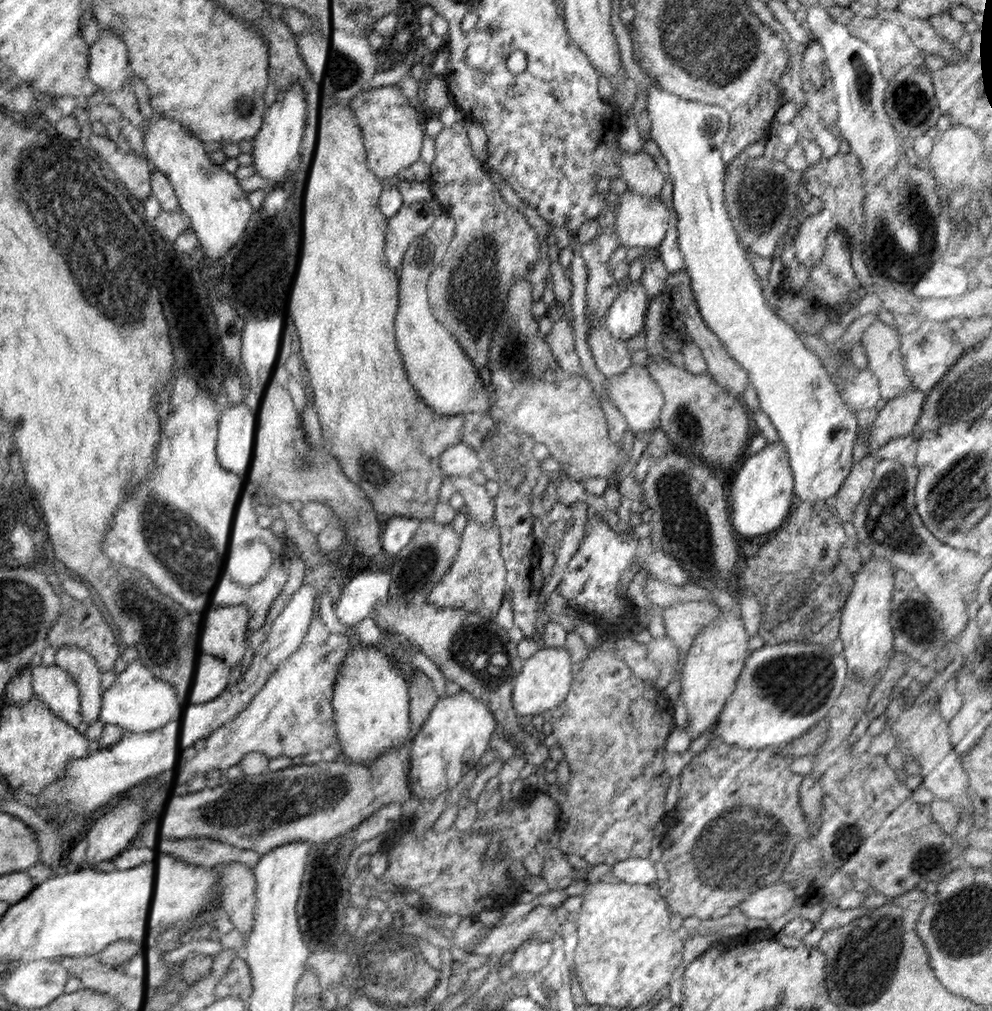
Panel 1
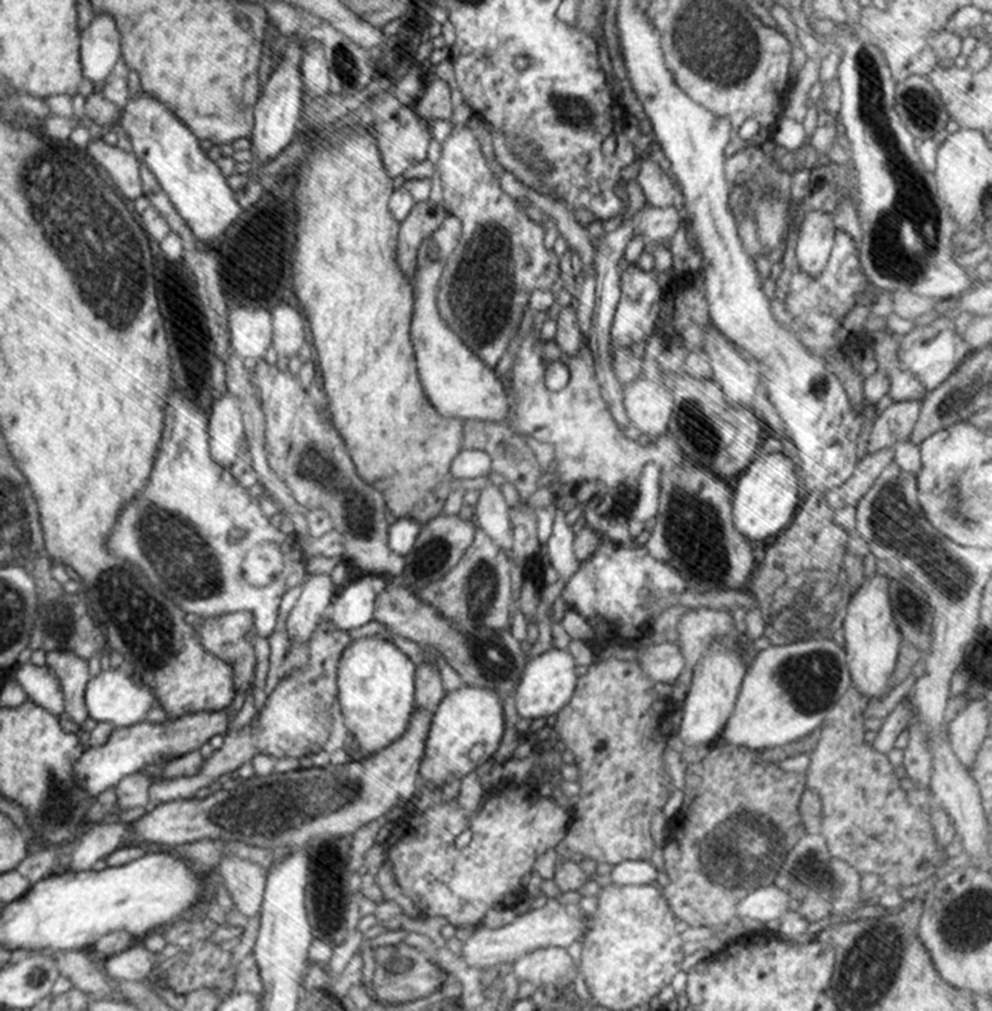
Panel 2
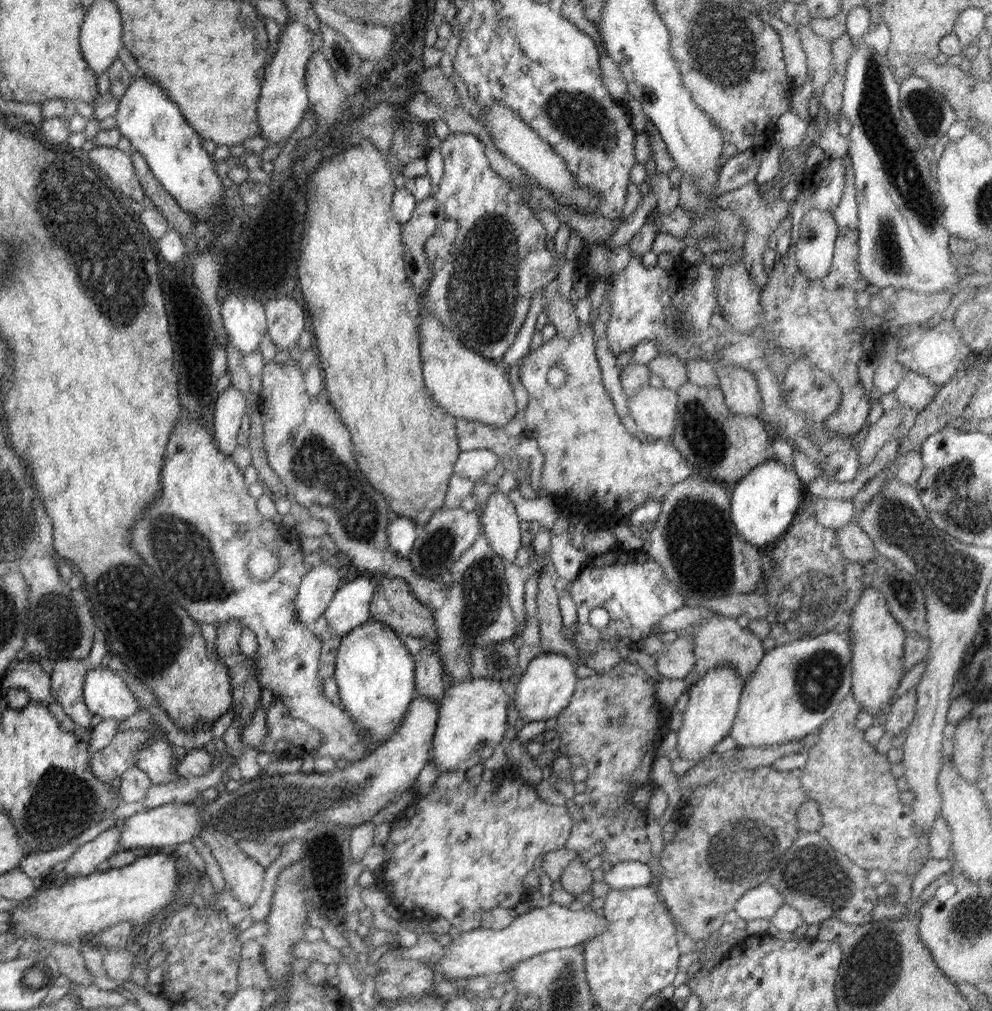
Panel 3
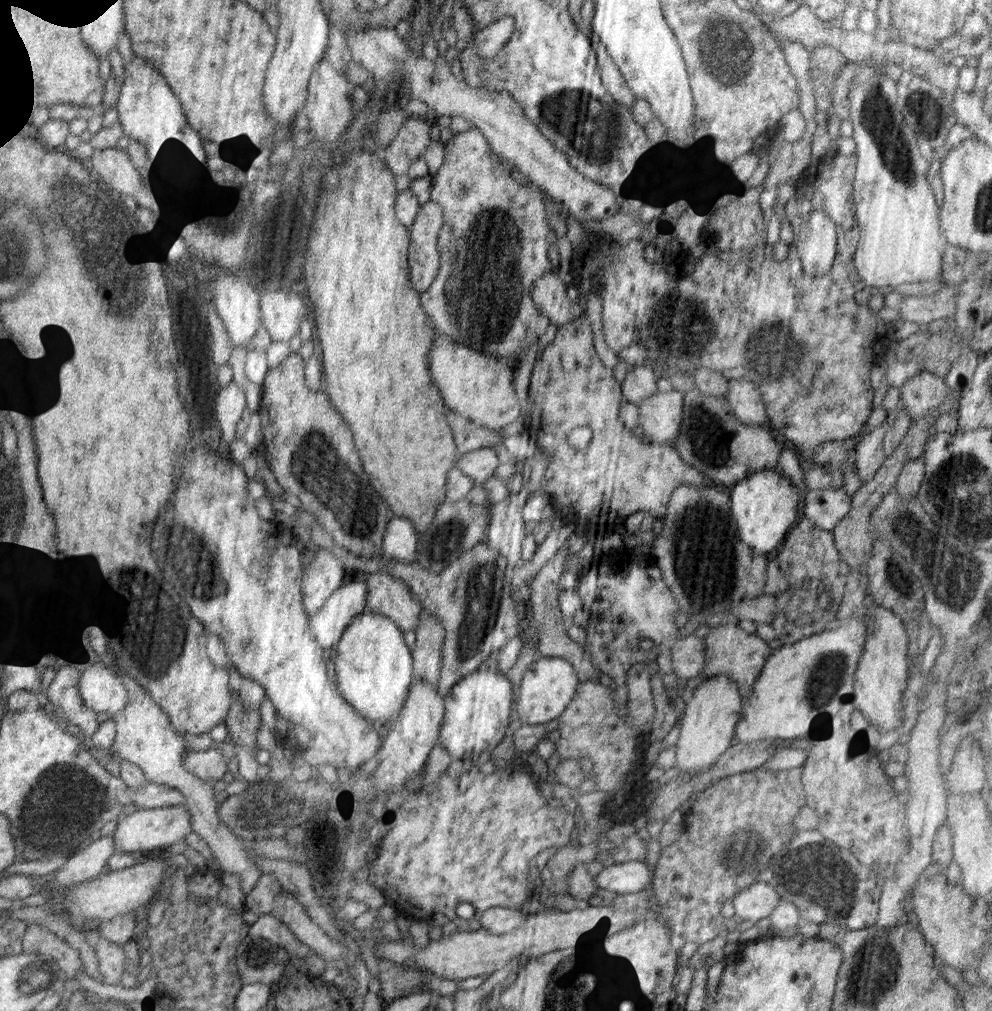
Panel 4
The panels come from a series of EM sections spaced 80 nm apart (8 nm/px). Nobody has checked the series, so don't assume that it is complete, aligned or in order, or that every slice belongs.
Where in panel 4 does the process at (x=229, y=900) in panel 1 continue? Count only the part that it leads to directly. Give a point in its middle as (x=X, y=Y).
(x=145, y=737)

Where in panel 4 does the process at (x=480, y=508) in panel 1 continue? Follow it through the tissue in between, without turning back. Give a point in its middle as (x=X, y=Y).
(x=506, y=531)

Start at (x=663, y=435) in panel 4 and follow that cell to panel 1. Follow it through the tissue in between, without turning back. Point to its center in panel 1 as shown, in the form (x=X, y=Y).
(x=637, y=396)

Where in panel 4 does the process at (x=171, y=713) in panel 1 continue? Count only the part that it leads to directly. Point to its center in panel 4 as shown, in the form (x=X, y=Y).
(x=103, y=690)

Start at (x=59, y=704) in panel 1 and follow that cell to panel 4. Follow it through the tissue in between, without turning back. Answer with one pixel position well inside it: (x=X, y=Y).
(x=19, y=675)

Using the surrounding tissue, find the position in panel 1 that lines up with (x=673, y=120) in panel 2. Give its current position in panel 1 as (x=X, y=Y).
(x=669, y=119)

